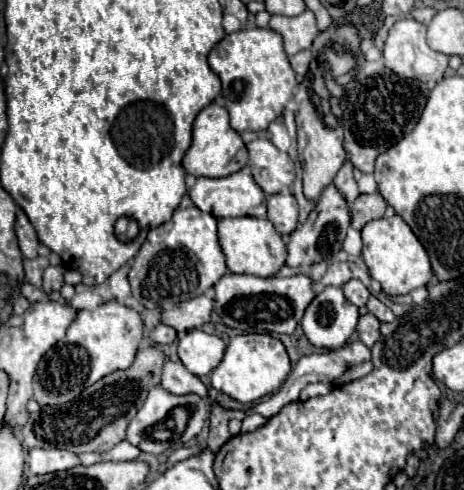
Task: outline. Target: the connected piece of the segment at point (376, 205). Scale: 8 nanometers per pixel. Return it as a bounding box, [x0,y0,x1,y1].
[352,192,386,230]

